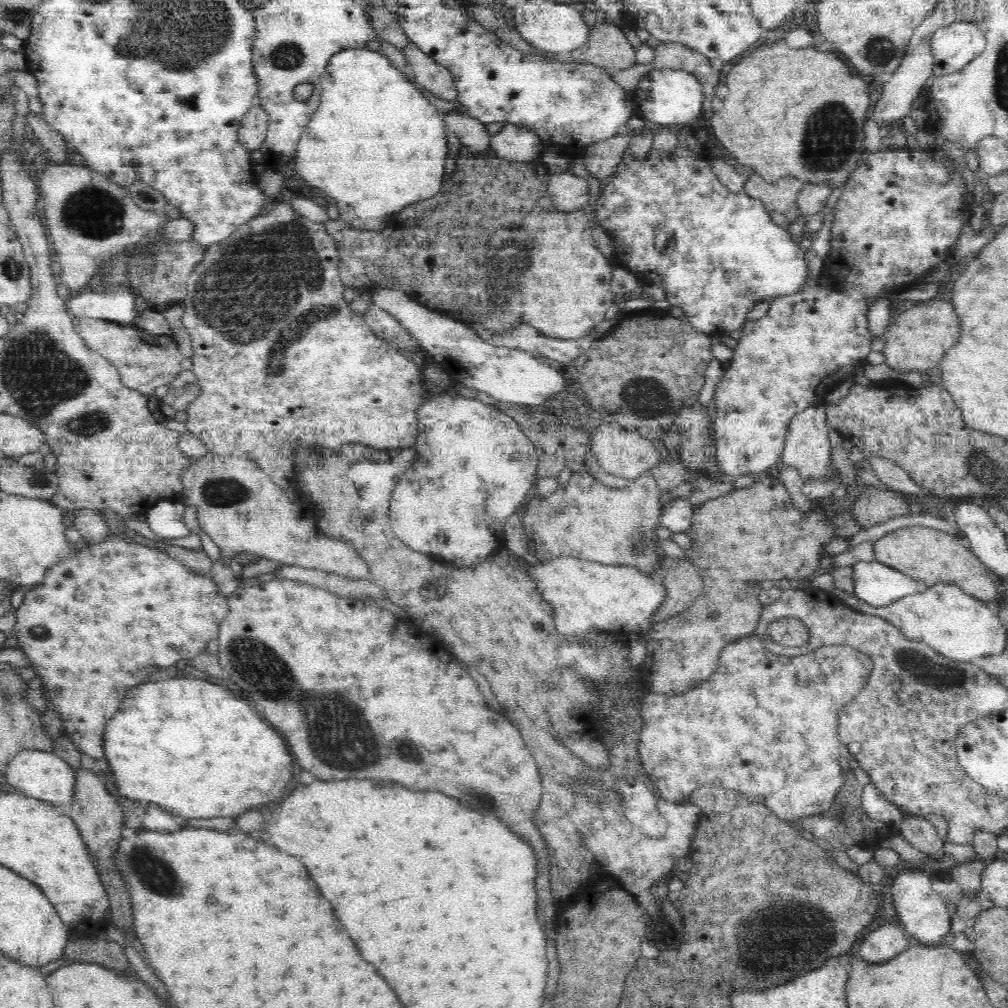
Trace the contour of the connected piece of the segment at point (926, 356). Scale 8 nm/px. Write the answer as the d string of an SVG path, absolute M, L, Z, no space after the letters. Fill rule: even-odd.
M939 296L917 302L911 309L899 315L892 315L891 322L883 337L884 364L900 372L924 372L934 368L952 344L956 344L960 334L960 320L956 316L951 300L941 300Z

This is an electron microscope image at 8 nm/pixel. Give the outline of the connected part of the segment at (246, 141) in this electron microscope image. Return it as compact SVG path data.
M257 104L243 116L238 131L238 140L249 150L263 149L267 136L269 118Z

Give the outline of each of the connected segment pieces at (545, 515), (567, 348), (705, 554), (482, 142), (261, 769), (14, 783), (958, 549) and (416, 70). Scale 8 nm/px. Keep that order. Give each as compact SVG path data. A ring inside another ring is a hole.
M574 473L568 482L558 486L551 495L528 500L529 505L523 516L528 548L541 562L558 556L575 556L600 564L628 565L654 575L659 564L668 556L656 546L647 543L652 536L658 539L655 529L660 526L663 512L661 496L662 492L652 473L641 476L638 481L624 488L610 488L586 473Z
M467 316L465 320L468 320L469 326L474 328L480 337L494 346L524 350L530 354L533 354L535 357L539 357L540 359L548 358L548 360L554 360L554 362L561 362L561 364L564 364L565 366L568 364L568 362L571 364L571 361L577 356L588 352L591 344L596 339L601 339L602 337L605 337L608 332L611 332L610 328L612 328L612 324L614 324L614 322L611 320L601 322L600 324L596 325L594 330L591 330L592 334L588 333L586 335L586 338L580 337L575 339L561 339L544 336L529 324L518 324L517 326L514 326L514 330L504 330L502 334L494 334L491 332L491 330L486 330L479 322L471 322Z
M763 475L762 480L756 482L756 484L746 488L746 489L734 489L732 492L725 496L720 496L716 499L710 499L700 506L694 507L693 521L691 526L687 528L683 533L684 536L688 536L692 542L692 546L689 551L685 551L685 556L699 569L698 576L703 578L703 590L694 601L694 605L673 617L661 621L659 623L652 622L650 630L644 635L646 640L646 657L644 659L644 668L648 670L648 690L652 693L658 693L660 695L677 695L685 691L690 690L695 687L698 683L705 679L708 679L715 670L718 668L719 655L721 650L728 644L736 641L740 637L746 637L754 632L757 627L758 621L760 620L761 603L757 600L756 594L758 590L753 589L753 582L763 581L763 580L773 580L781 578L795 578L804 579L813 577L814 572L818 570L818 565L820 564L820 559L825 556L824 546L830 542L831 538L834 537L834 532L836 530L832 529L832 526L826 528L823 524L823 520L830 516L830 513L819 513L815 511L815 506L813 504L812 510L807 513L801 513L796 510L795 506L792 504L791 496L785 488L781 479L776 479L771 476Z
M458 112L448 113L443 118L448 131L452 131L472 152L490 150L491 136L485 129L484 122Z
M166 678L160 682L148 682L148 684L140 684L136 688L128 688L126 690L126 710L116 714L114 718L108 721L108 728L104 732L103 745L104 756L103 767L112 772L114 778L114 786L116 792L122 798L128 800L146 801L148 804L156 804L170 814L182 816L182 818L201 818L208 819L216 816L238 816L242 810L248 810L248 806L260 806L272 800L278 800L286 788L286 784L292 780L292 756L289 748L284 744L284 738L280 736L280 732L276 734L276 730L272 730L270 726L266 726L248 706L248 702L234 698L226 688L222 685L210 683L209 681L198 678Z
M28 749L18 756L14 755L12 762L7 764L4 776L7 779L7 788L38 800L65 805L74 796L75 770L64 759L51 752Z
M909 527L887 533L874 543L875 561L886 564L906 576L920 580L926 588L937 583L958 586L964 593L980 601L997 603L994 598L1001 586L989 568L978 559L959 537L932 528Z
M414 43L404 48L403 54L420 86L424 86L436 99L457 101L458 93L453 76L447 68L438 64L431 56L424 54Z

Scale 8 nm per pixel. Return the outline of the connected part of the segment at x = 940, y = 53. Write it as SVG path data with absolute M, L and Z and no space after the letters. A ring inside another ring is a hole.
M956 21L945 28L940 28L931 39L931 53L935 60L933 76L939 77L958 72L968 62L972 62L974 58L980 56L986 45L983 28L974 22Z

